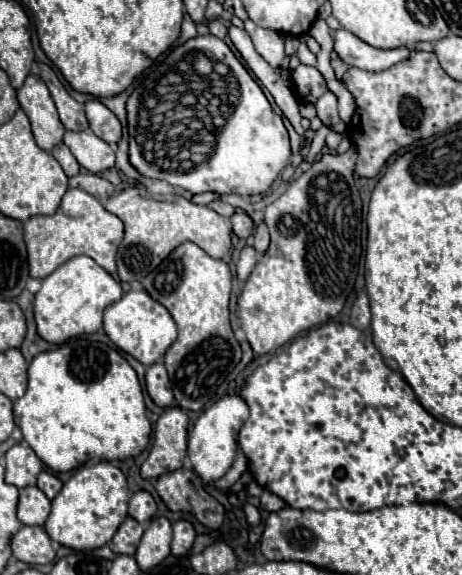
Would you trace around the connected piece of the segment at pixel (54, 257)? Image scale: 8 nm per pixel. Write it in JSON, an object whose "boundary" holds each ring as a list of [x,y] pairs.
{"boundary":[[[69,188],[57,208],[51,216],[31,216],[25,224],[25,244],[27,244],[27,262],[29,262],[29,274],[33,278],[45,278],[49,276],[57,266],[61,266],[65,260],[87,254],[91,256],[101,268],[105,268],[109,274],[115,274],[115,254],[123,240],[123,222],[107,212],[99,200],[85,190]]]}

